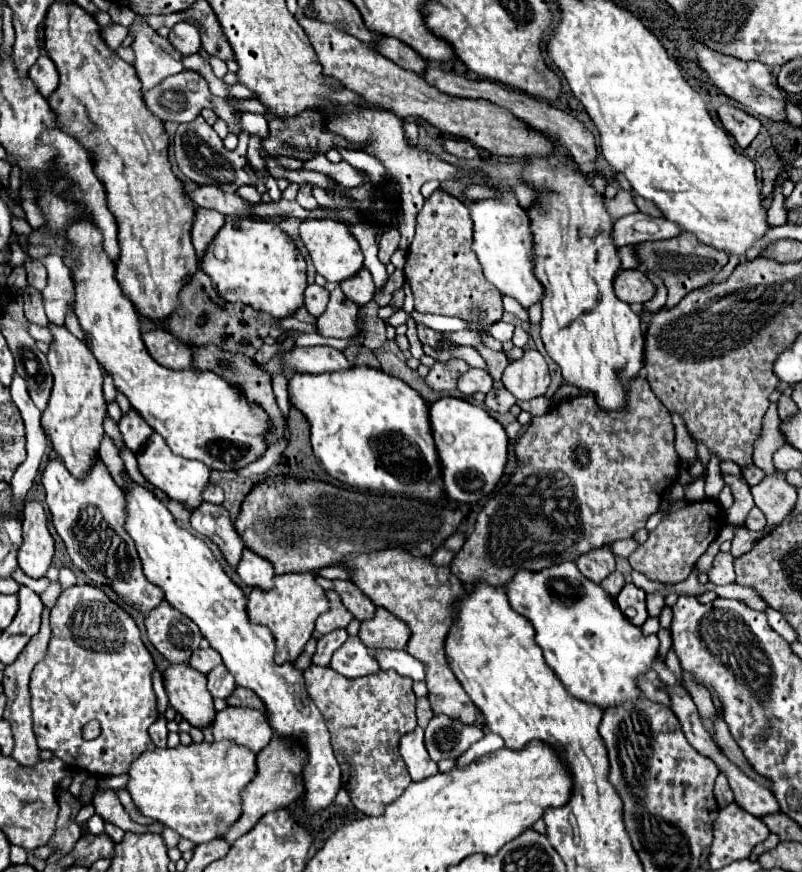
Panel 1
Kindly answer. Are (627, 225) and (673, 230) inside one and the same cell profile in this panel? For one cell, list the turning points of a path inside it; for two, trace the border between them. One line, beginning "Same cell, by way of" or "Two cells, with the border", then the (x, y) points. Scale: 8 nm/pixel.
Same cell, by way of (634, 239), (665, 232)

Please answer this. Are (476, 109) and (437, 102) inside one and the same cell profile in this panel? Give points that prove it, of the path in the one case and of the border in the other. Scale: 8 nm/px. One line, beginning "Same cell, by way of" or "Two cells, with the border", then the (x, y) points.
Same cell, by way of (455, 107)

